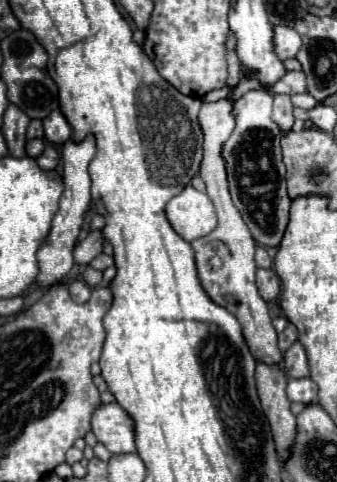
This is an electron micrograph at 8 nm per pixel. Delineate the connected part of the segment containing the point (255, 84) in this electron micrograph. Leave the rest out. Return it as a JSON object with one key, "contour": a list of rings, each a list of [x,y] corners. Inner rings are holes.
{"contour":[[[244,77],[242,81],[240,81],[240,85],[232,91],[232,99],[240,99],[240,95],[244,95],[246,91],[250,91],[250,89],[260,89],[260,87],[264,87],[260,81],[258,81],[258,77]]]}

